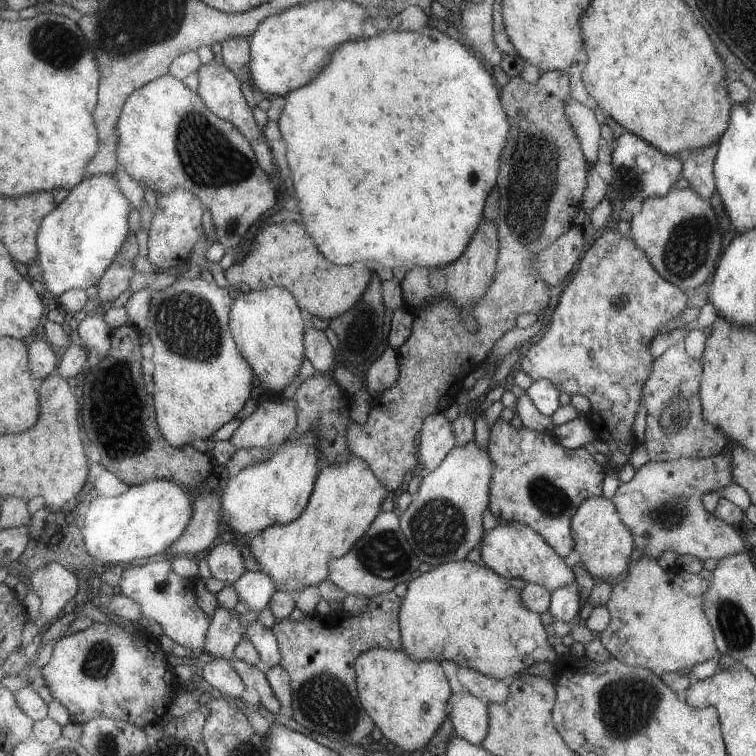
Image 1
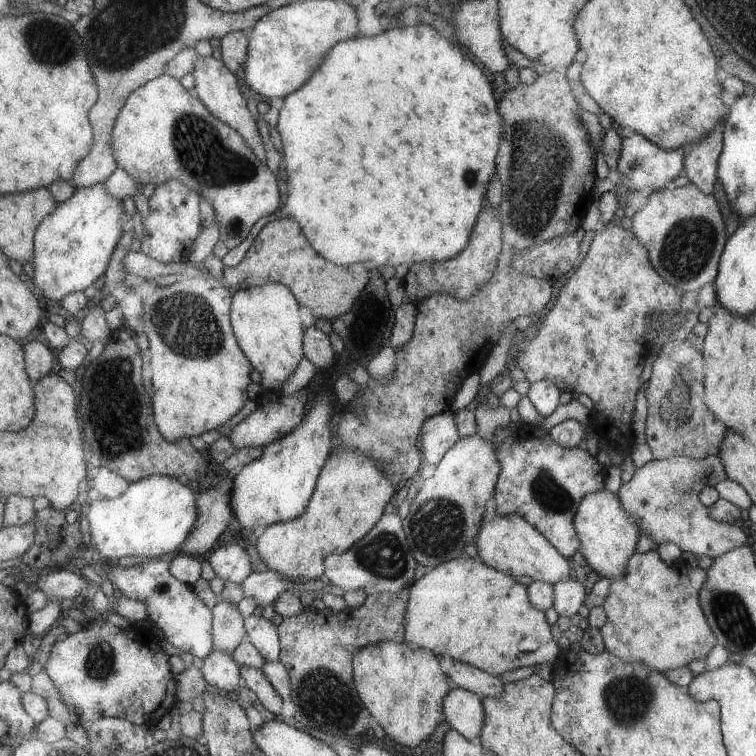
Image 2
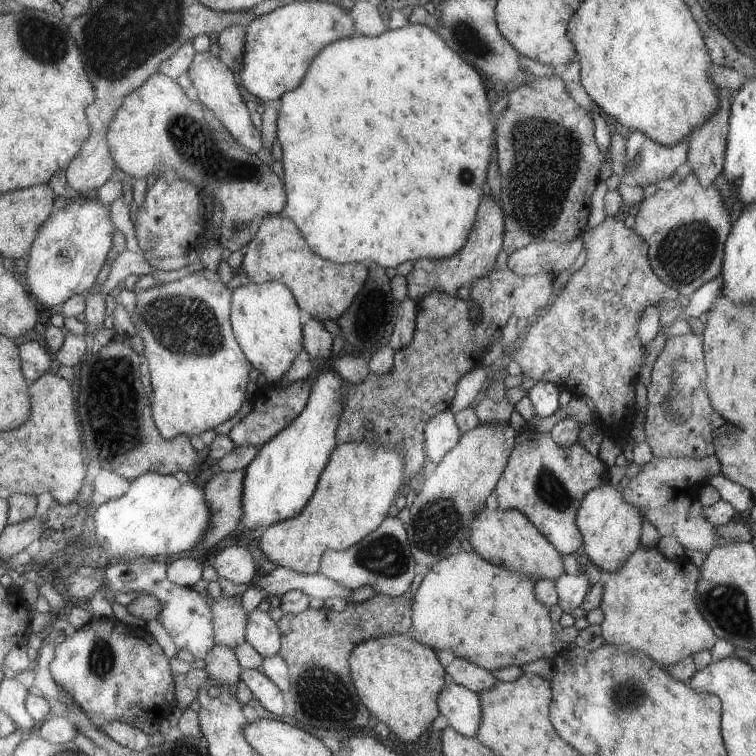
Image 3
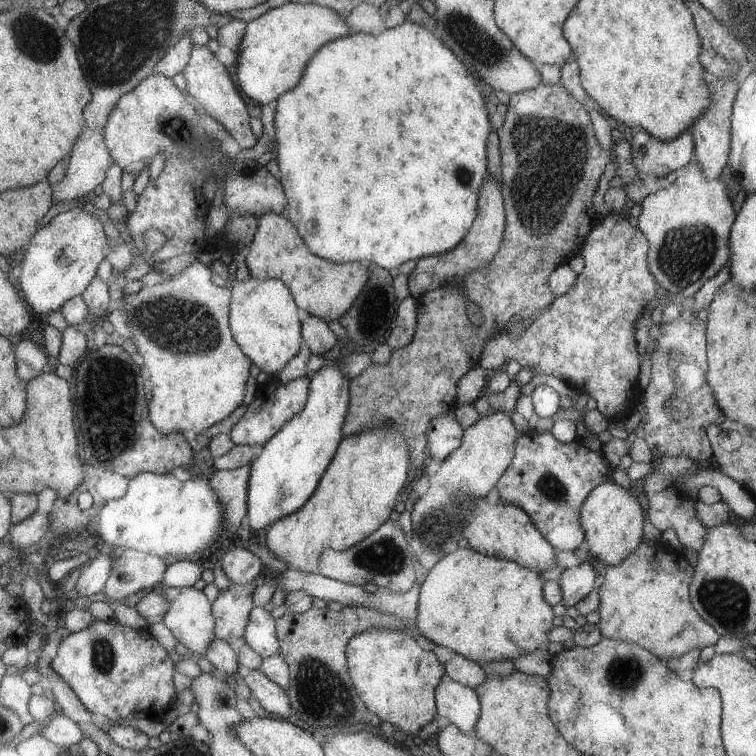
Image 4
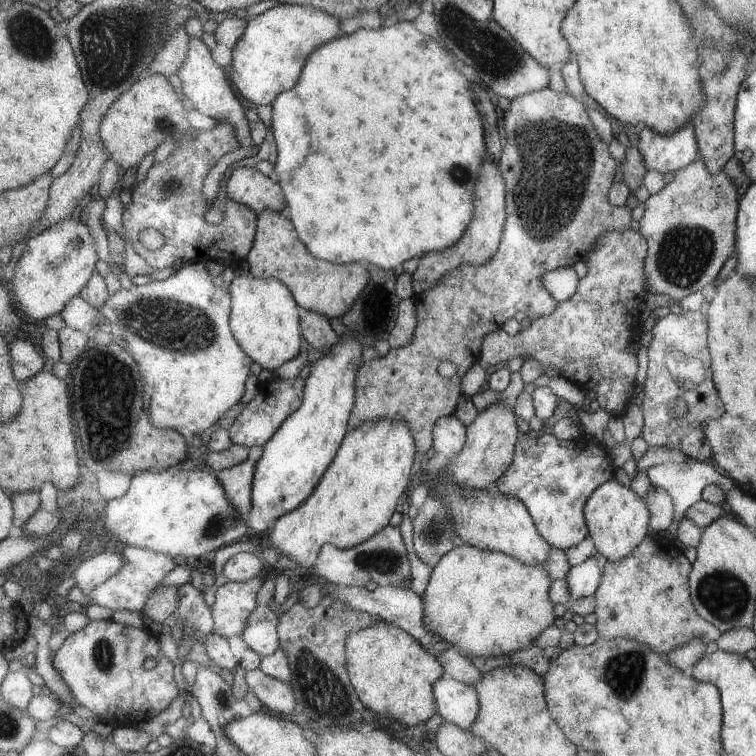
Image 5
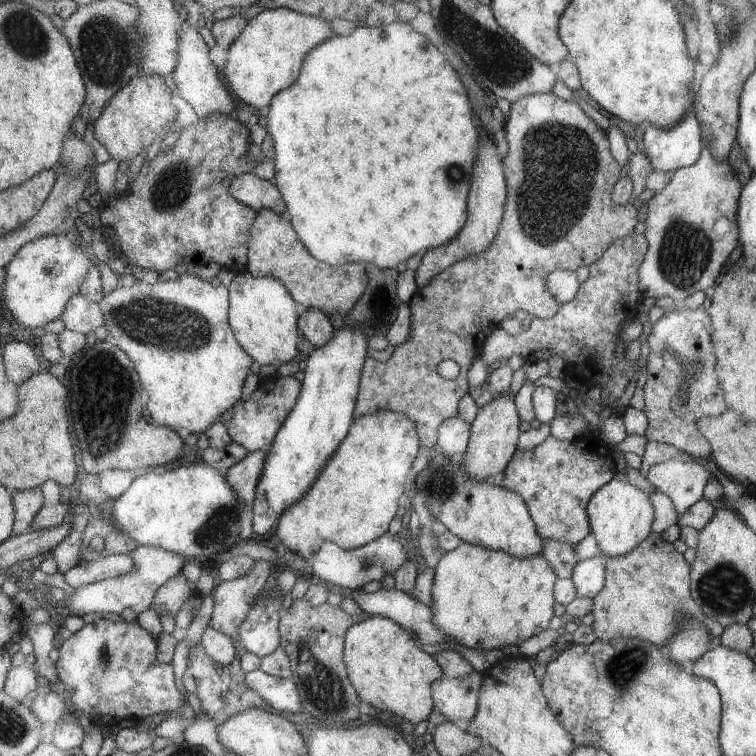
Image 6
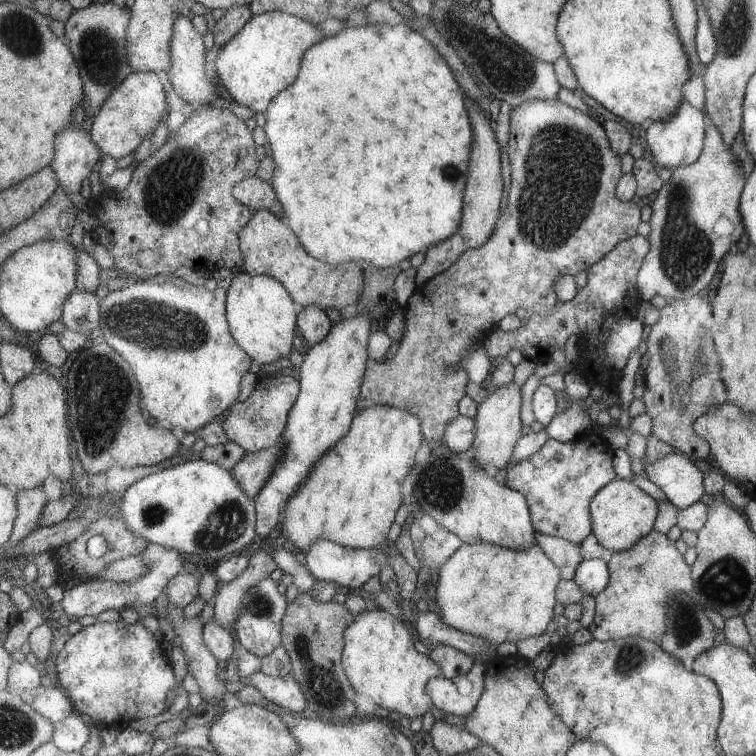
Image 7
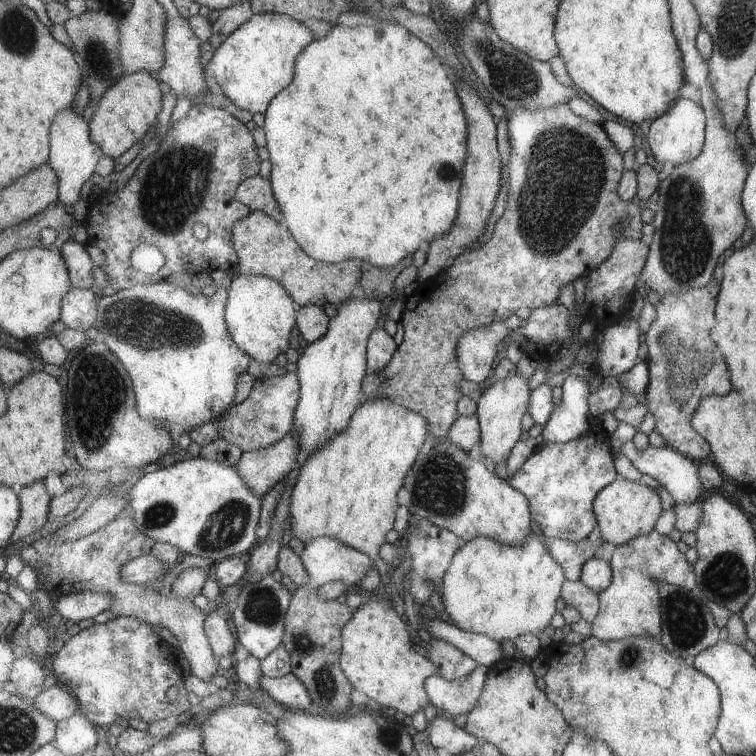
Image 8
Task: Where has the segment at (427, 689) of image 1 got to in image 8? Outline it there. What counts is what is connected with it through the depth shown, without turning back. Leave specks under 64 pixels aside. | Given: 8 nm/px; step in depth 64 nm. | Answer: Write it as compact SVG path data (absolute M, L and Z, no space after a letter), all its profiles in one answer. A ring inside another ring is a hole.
M375 591L353 610L350 621L341 629L341 670L356 690L381 704L388 713L399 711L408 717L415 715L419 709L423 710L429 702L425 692L425 681L428 677L438 674L438 668L433 663L427 662L425 656L419 656L411 650L409 632L403 620L393 610L393 606L387 600L383 600L383 596L375 596Z

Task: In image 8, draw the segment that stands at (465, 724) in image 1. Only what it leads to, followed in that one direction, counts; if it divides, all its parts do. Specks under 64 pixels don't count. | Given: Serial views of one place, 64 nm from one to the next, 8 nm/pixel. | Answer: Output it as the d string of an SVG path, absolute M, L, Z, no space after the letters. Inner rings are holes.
M476 667L465 678L447 681L432 675L425 681L425 692L429 703L439 708L446 716L469 713L479 697L486 670Z

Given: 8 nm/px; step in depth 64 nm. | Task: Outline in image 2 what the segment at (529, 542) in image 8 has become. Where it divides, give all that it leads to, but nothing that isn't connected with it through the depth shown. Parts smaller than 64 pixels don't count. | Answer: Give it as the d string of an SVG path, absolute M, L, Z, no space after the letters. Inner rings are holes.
M463 554L461 557L446 560L441 565L427 569L422 577L409 586L409 598L402 617L403 644L407 644L411 650L429 650L431 654L447 652L453 658L459 658L462 663L467 662L496 677L519 667L534 667L545 662L553 664L557 659L557 646L551 638L547 618L541 610L531 606L525 588L526 586L517 582L516 577L493 570L478 557L469 558ZM521 638L533 638L537 642L537 648L531 652L519 652L517 642Z

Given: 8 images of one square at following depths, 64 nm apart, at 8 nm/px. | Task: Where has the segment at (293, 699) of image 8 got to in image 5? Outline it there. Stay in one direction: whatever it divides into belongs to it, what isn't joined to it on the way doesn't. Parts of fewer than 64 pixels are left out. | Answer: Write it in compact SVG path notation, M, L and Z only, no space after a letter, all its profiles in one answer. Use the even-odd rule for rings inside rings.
M254 669L247 671L245 676L248 690L252 692L257 700L273 712L289 714L295 708L293 700L293 690L289 682L279 681L263 674L262 671Z

